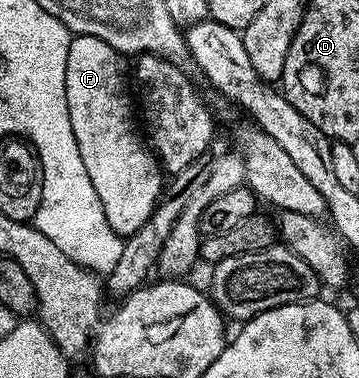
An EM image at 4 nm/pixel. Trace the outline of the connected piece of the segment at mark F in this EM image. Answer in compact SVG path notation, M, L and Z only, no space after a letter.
M73 35L70 38L65 88L71 129L75 133L74 141L79 145L79 157L83 157L87 177L91 177L91 185L95 185L95 193L103 205L103 213L111 229L115 229L115 233L122 237L135 234L147 221L147 217L151 217L163 190L163 168L156 154L147 146L139 127L137 132L137 127L133 124L135 107L134 104L133 107L129 104L129 91L125 88L124 81L117 76L124 69L125 63L126 60L99 37Z

